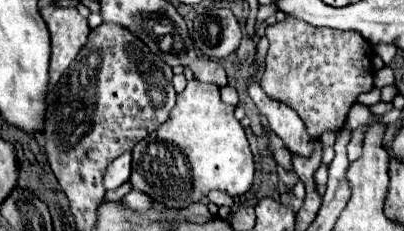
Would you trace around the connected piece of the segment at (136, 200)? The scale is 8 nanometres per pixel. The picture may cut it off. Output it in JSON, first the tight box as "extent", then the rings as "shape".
{"extent":[121,191,153,213],"shape":[[[129,191],[121,201],[123,201],[127,207],[131,207],[131,209],[135,209],[135,211],[141,211],[141,213],[145,213],[145,211],[149,211],[149,209],[153,207],[151,199],[149,199],[145,193],[139,193],[139,191]]]}

